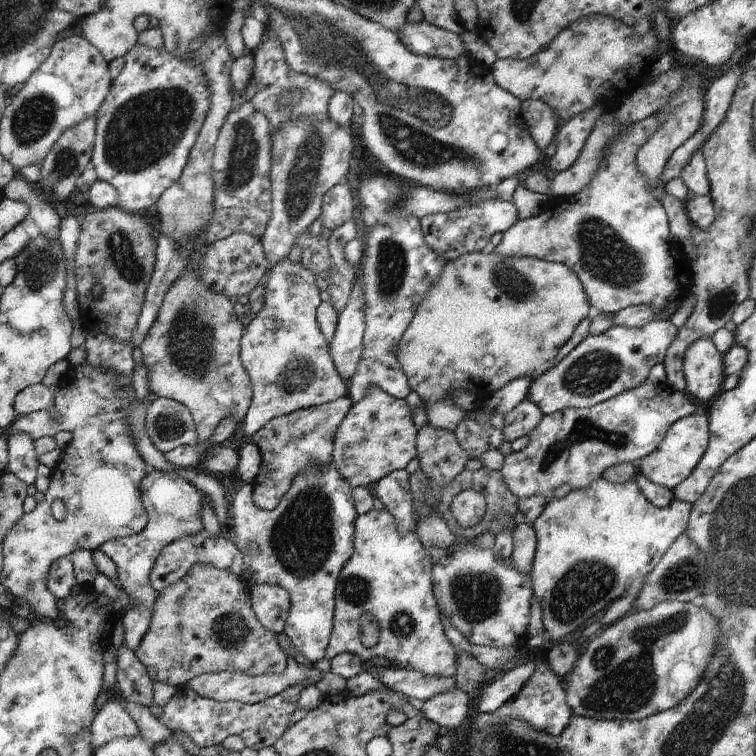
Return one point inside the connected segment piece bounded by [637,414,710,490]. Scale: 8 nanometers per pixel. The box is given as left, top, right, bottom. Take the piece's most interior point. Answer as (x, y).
(673, 461)

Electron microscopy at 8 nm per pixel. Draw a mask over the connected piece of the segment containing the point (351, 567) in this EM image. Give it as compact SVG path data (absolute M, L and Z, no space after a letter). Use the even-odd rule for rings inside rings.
M385 509L357 515L354 521L354 552L340 571L335 592L335 609L333 627L326 647L326 658L334 658L349 652L360 657L364 662L375 656L388 658L396 668L420 671L426 676L454 677L456 672L456 655L453 644L444 633L440 611L433 594L432 559L428 550L418 540L414 532L400 533L396 528L394 517ZM372 614L379 626L379 640L373 647L366 647L360 641L360 616Z

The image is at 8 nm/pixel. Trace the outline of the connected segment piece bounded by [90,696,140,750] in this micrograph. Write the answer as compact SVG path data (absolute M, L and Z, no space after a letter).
M112 696L95 714L90 730L93 750L113 738L132 738L140 735L136 723L127 713L123 701L118 697Z

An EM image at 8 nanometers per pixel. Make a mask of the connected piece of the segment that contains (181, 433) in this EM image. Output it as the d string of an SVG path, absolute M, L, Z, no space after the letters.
M159 397L147 404L145 431L152 444L167 453L180 445L198 447L195 422L181 402Z

